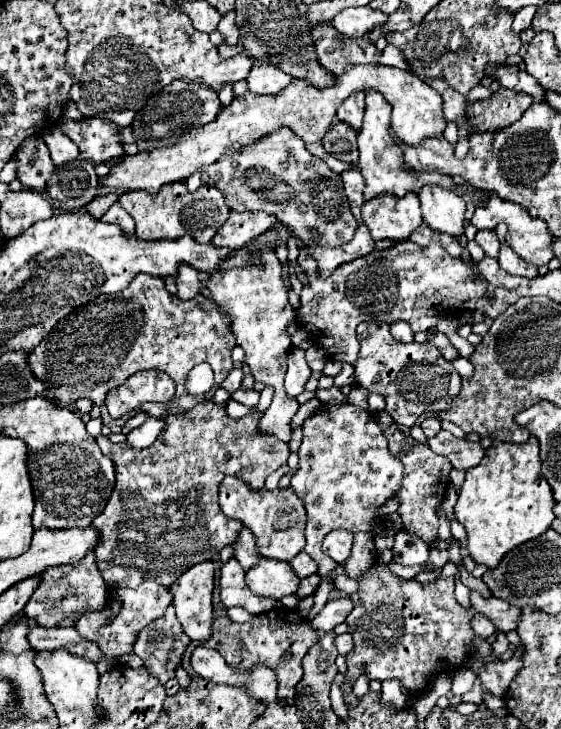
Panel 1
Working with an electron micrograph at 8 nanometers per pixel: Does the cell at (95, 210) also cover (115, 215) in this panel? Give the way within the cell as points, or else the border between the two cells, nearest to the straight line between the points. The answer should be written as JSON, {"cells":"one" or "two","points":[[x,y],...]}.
{"cells":"two","points":[[101,219],[103,217],[103,214],[105,214],[105,212],[107,212],[107,210],[109,210],[109,208],[111,208],[111,206],[118,201]]}

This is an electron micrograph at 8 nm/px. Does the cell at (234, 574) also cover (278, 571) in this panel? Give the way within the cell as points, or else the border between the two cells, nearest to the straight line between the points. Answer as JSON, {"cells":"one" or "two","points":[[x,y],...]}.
{"cells":"two","points":[[246,571],[245,580],[247,586],[249,586],[249,588],[255,594],[263,595],[267,598],[273,598],[273,600],[278,601]]}

